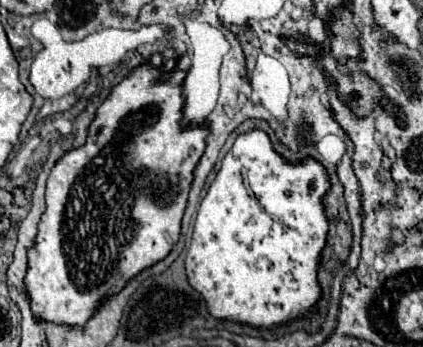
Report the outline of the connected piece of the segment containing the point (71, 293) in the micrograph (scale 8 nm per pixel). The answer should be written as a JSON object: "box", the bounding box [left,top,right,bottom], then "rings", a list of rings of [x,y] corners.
{"box":[23,60,211,330],"rings":[[[151,60],[141,62],[97,108],[87,142],[55,162],[45,190],[47,208],[39,218],[35,244],[27,250],[29,262],[23,280],[35,320],[83,330],[105,302],[119,294],[139,272],[161,262],[179,242],[193,172],[211,134],[209,120],[193,126],[183,124],[185,78],[187,70],[163,70]]]}

